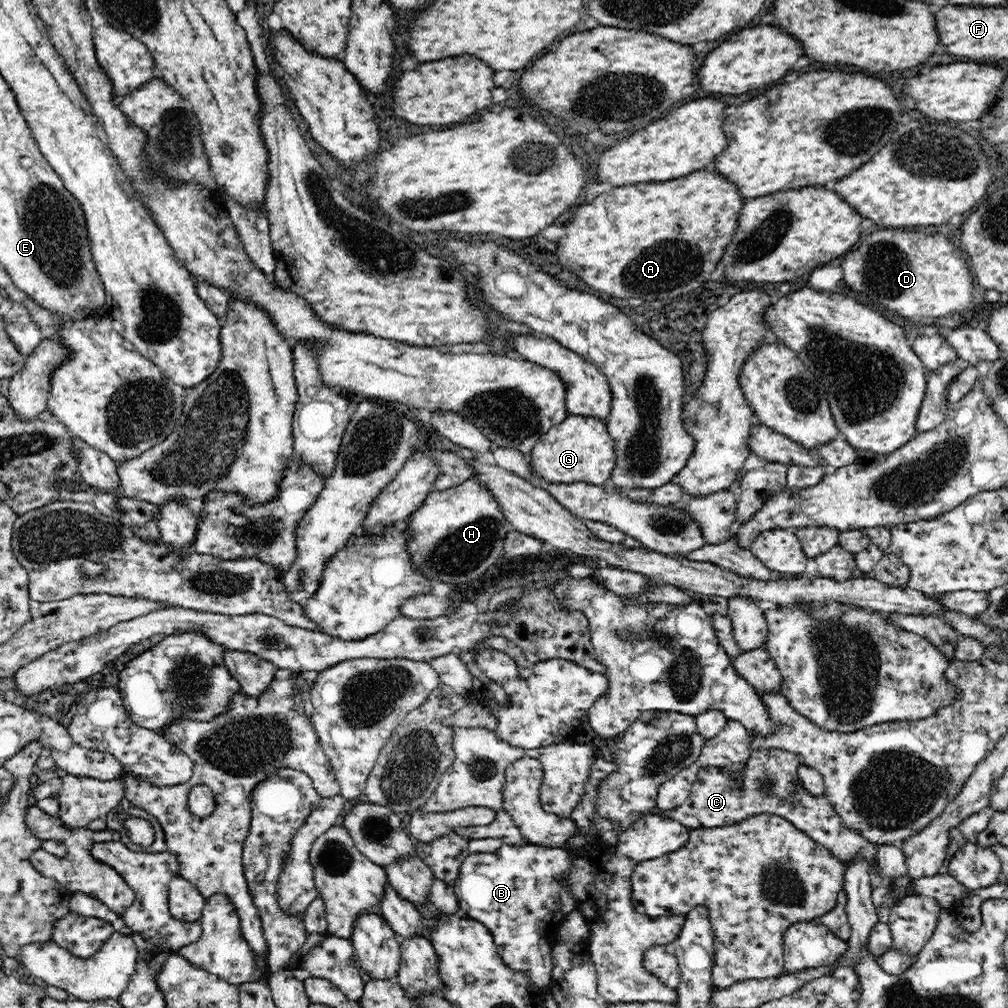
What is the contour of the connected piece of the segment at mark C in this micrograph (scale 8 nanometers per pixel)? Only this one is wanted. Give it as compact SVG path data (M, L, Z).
M784 749L751 750L742 791L734 789L734 780L731 780L725 768L704 767L698 771L696 783L687 800L678 808L664 810L660 814L689 829L707 829L729 827L757 813L772 813L792 821L796 828L802 829L812 840L826 847L840 862L852 864L854 860L864 859L868 866L874 864L877 845L868 842L860 833L848 830L825 795L813 796L802 787L798 771L800 766L801 758Z

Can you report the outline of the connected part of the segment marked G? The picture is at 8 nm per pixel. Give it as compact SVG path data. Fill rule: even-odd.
M570 415L562 423L542 435L532 447L529 470L535 478L548 483L588 483L602 486L616 465L614 439L610 436L607 423L593 417Z

